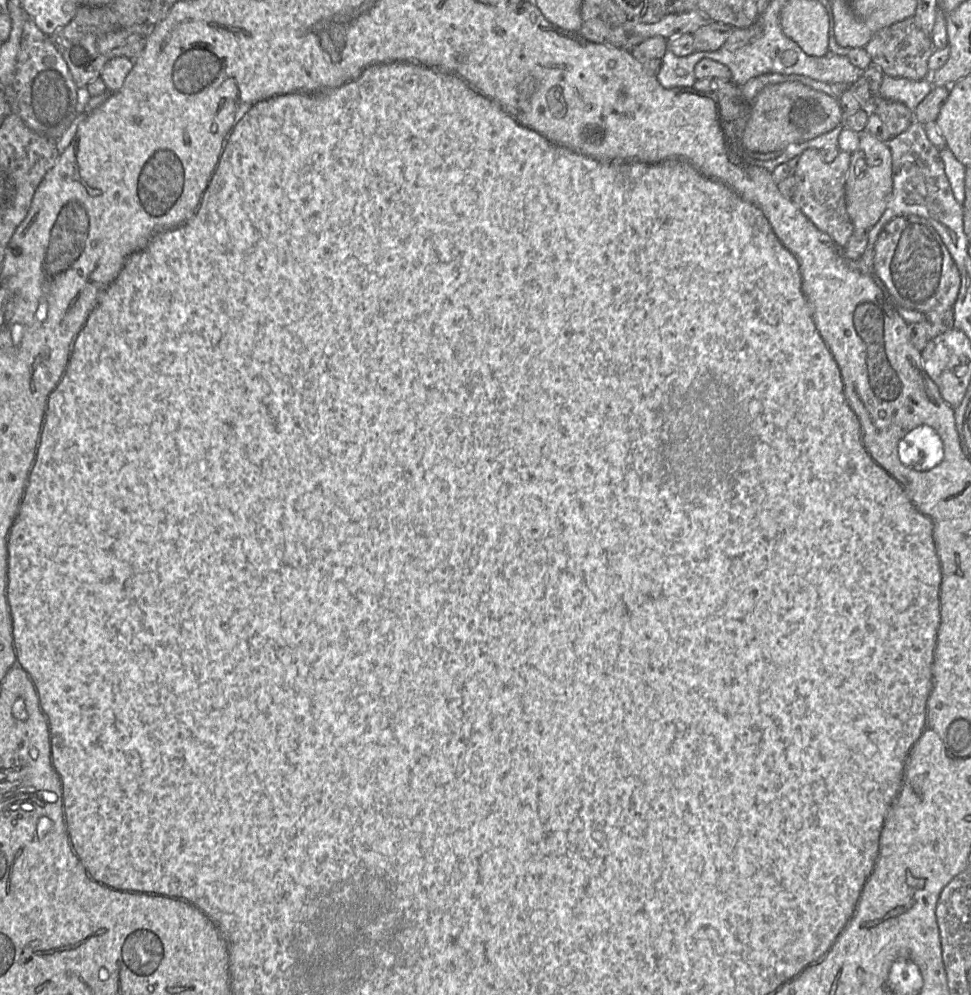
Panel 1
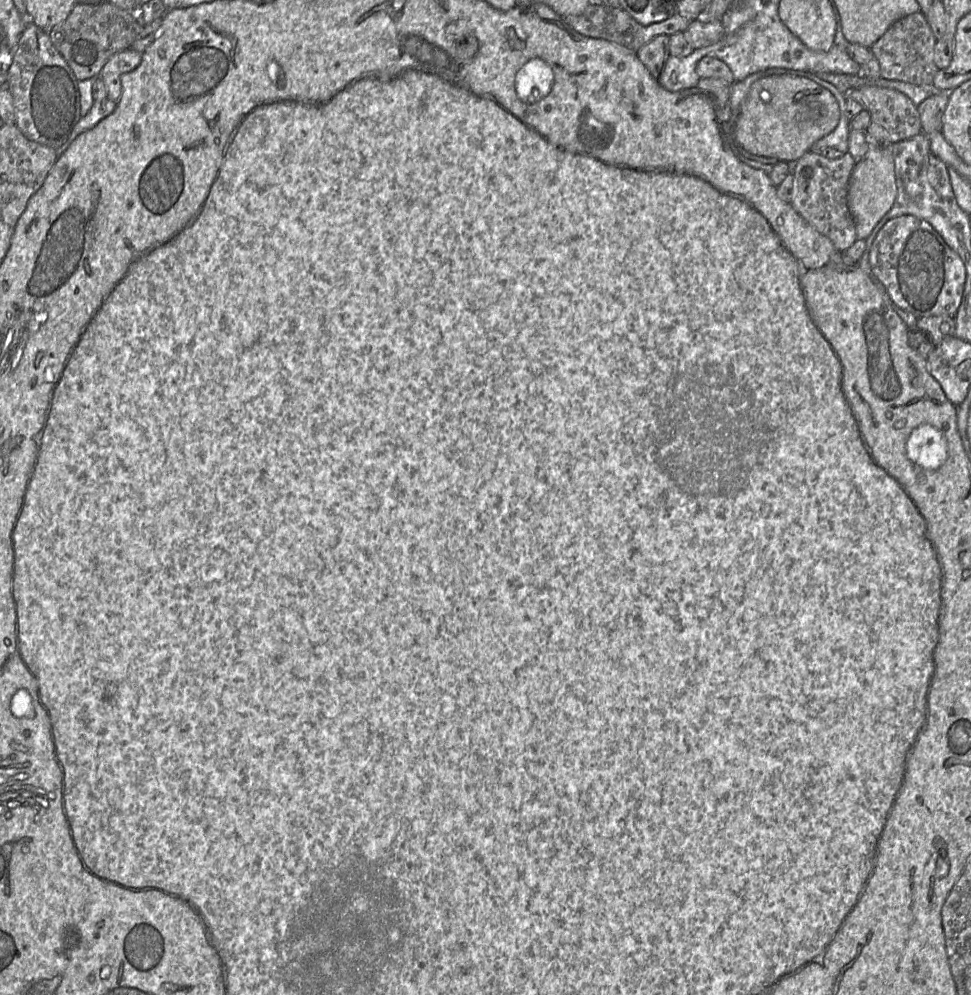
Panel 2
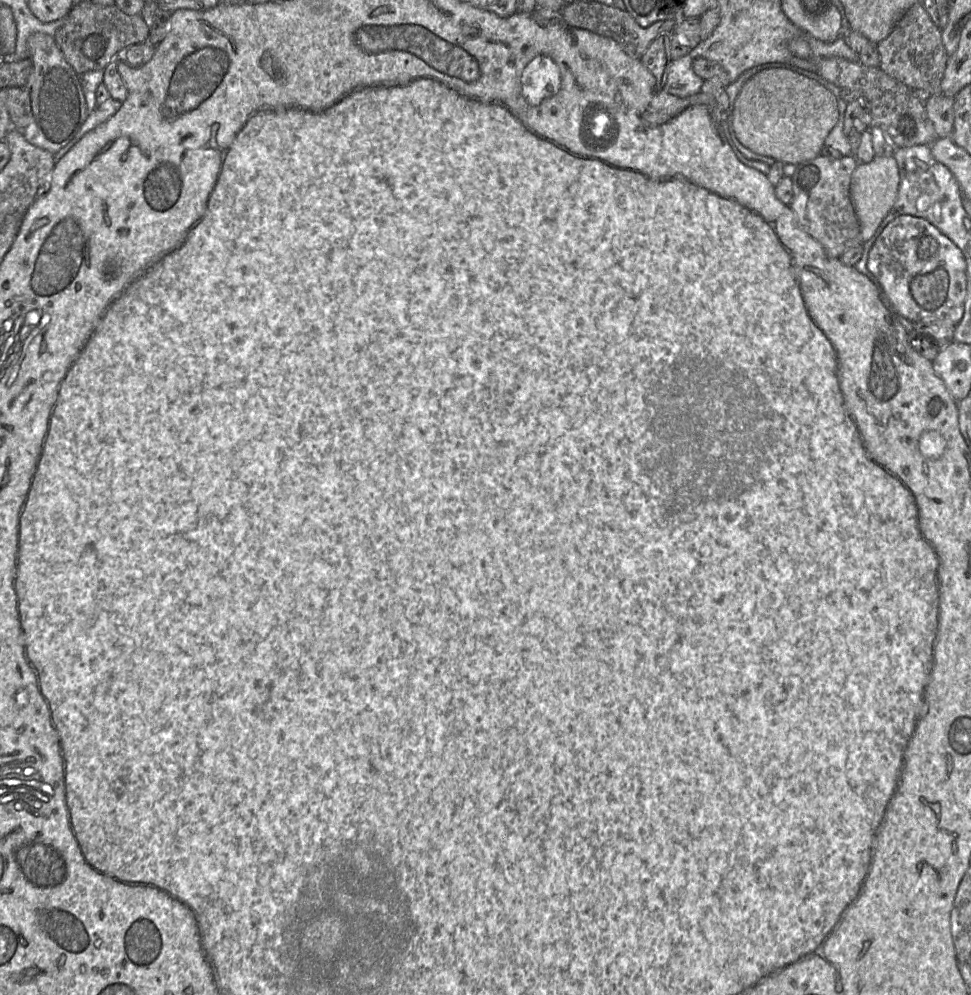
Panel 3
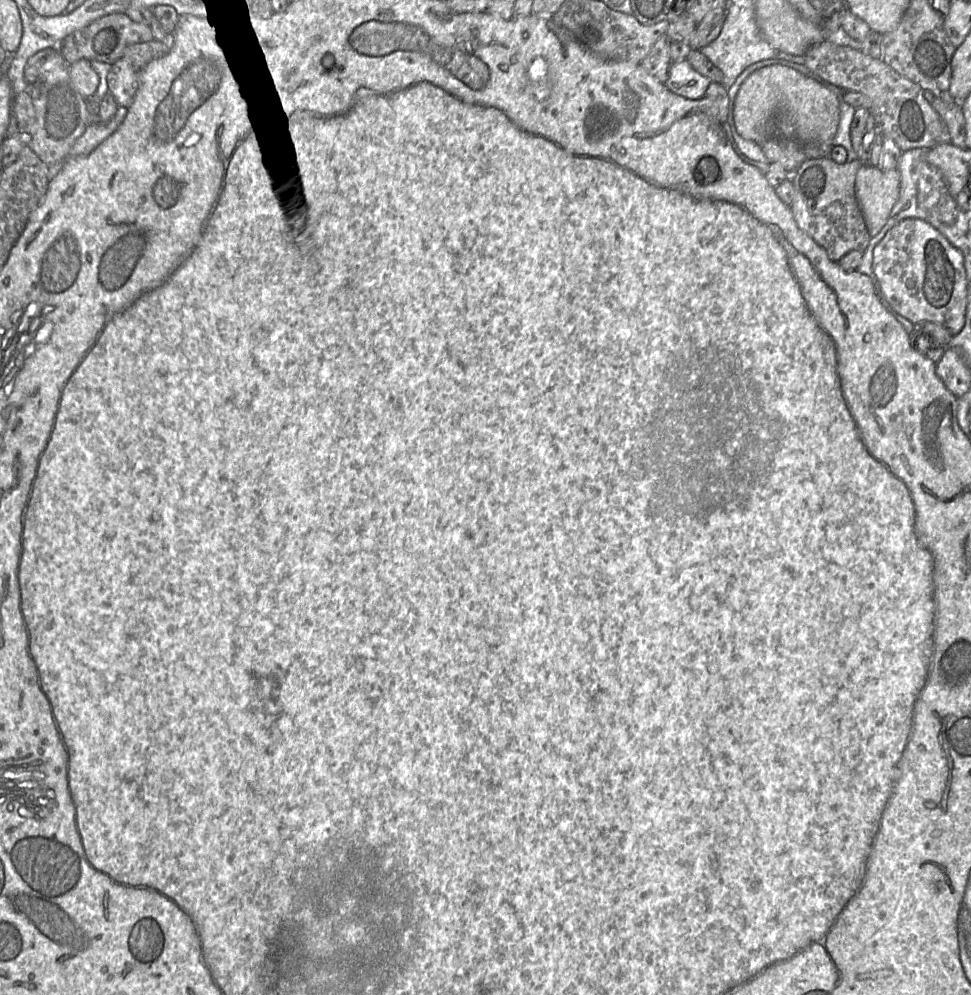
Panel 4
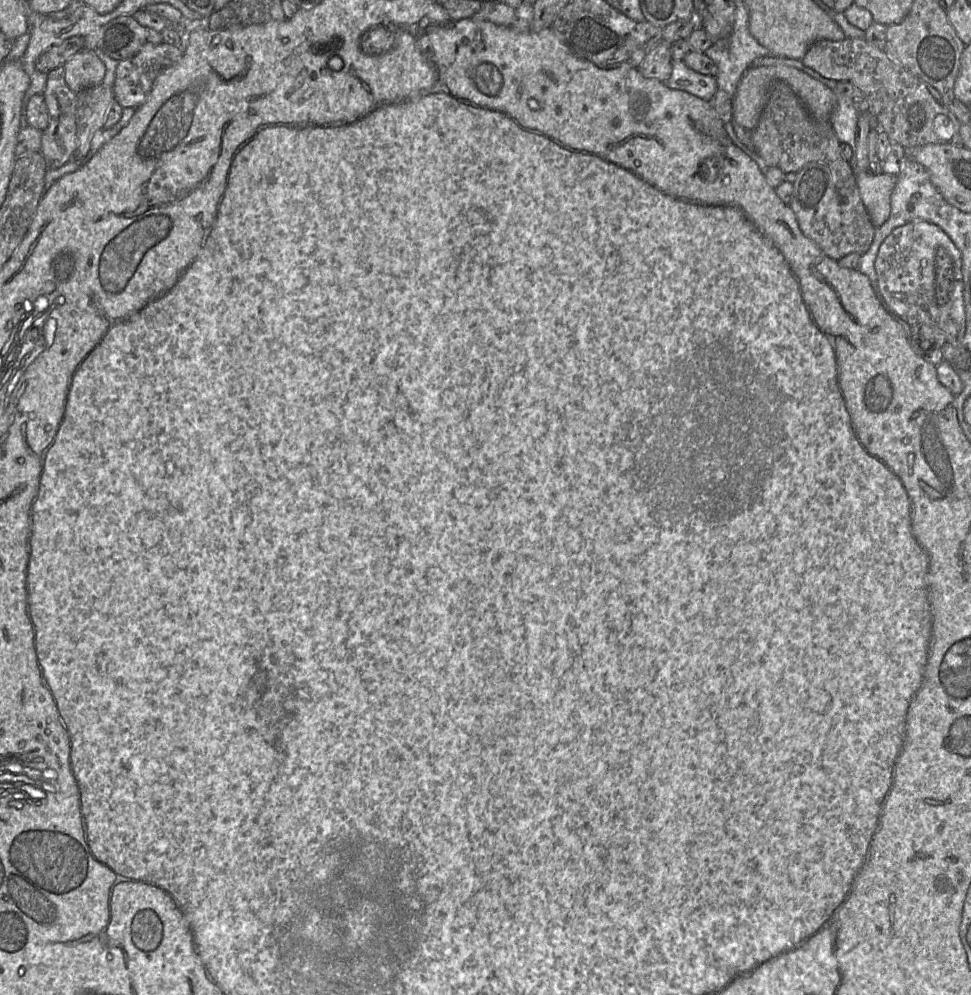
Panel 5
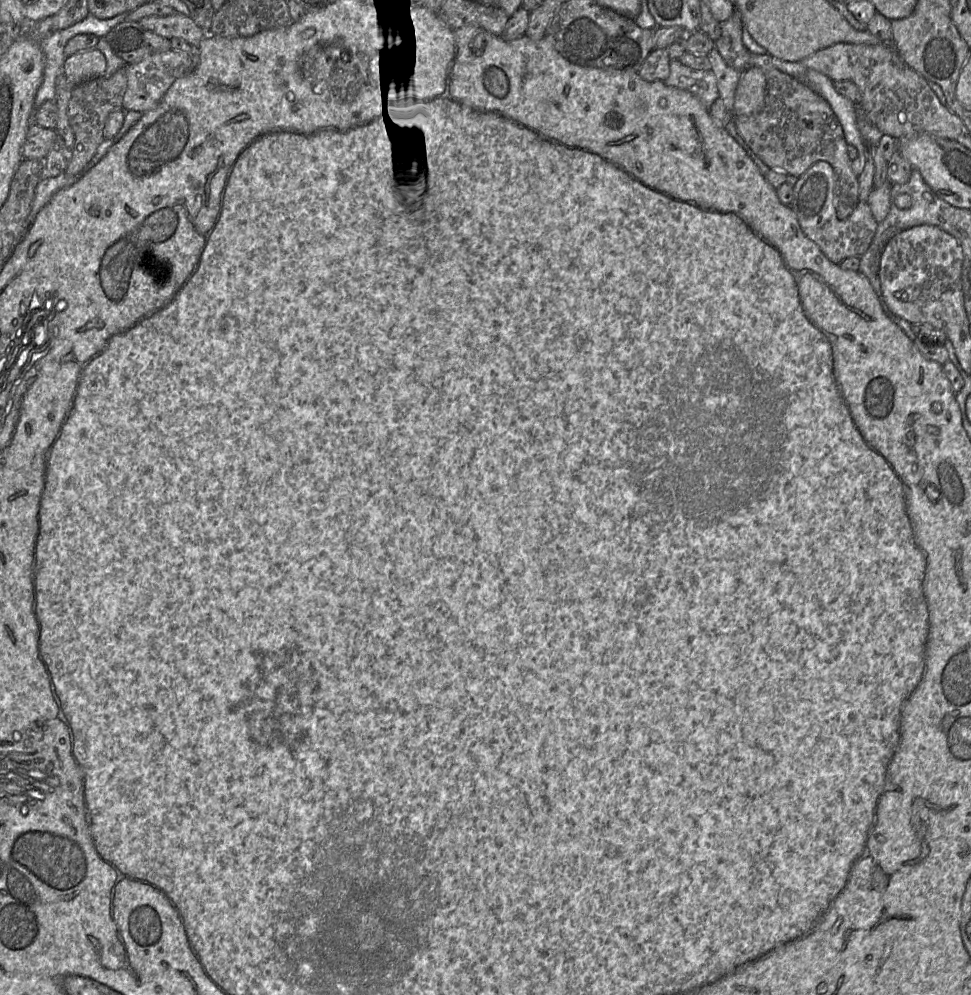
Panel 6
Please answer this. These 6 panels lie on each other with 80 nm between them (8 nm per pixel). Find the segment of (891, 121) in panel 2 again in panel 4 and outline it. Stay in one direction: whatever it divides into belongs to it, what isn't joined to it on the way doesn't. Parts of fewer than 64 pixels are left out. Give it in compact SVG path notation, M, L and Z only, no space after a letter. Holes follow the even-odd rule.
M823 40L811 46L804 55L804 65L825 81L865 95L870 100L869 113L875 125L904 152L910 149L931 149L951 143L945 122L925 99L923 89L899 75L882 59L873 59L860 50Z

